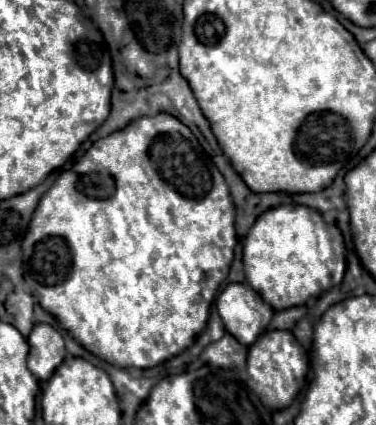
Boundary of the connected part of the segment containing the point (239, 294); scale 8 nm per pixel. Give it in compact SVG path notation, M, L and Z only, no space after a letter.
M227 284L215 304L225 330L245 346L253 344L273 318L273 308L247 284Z

